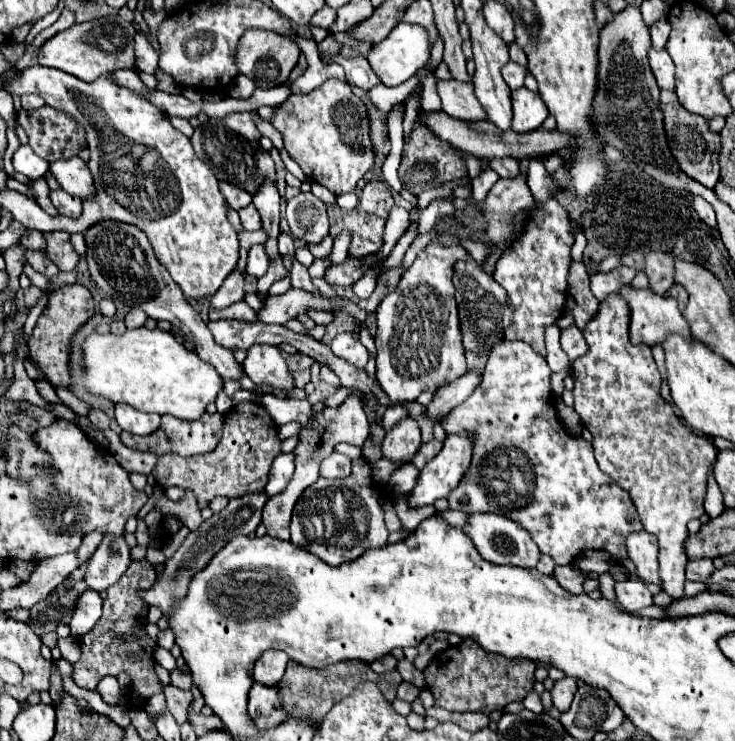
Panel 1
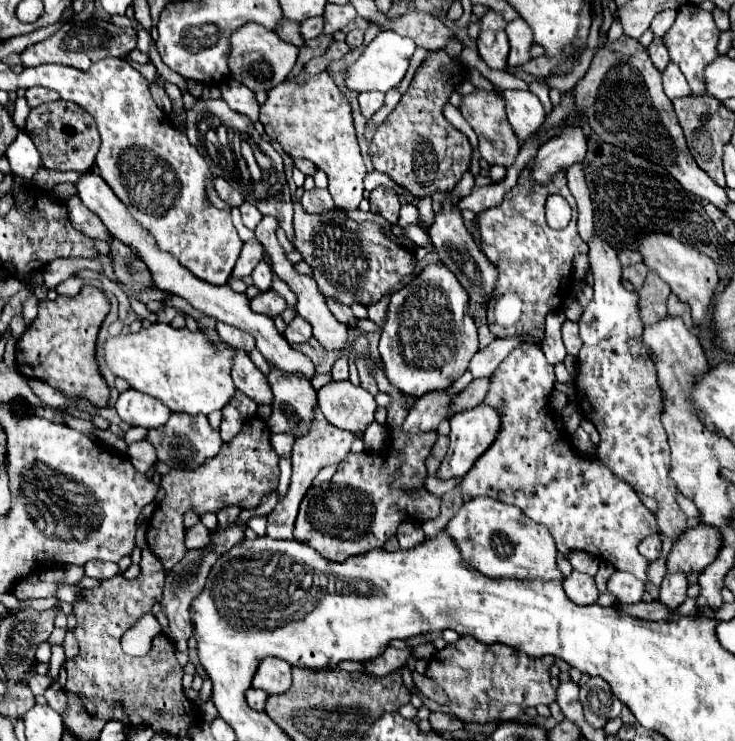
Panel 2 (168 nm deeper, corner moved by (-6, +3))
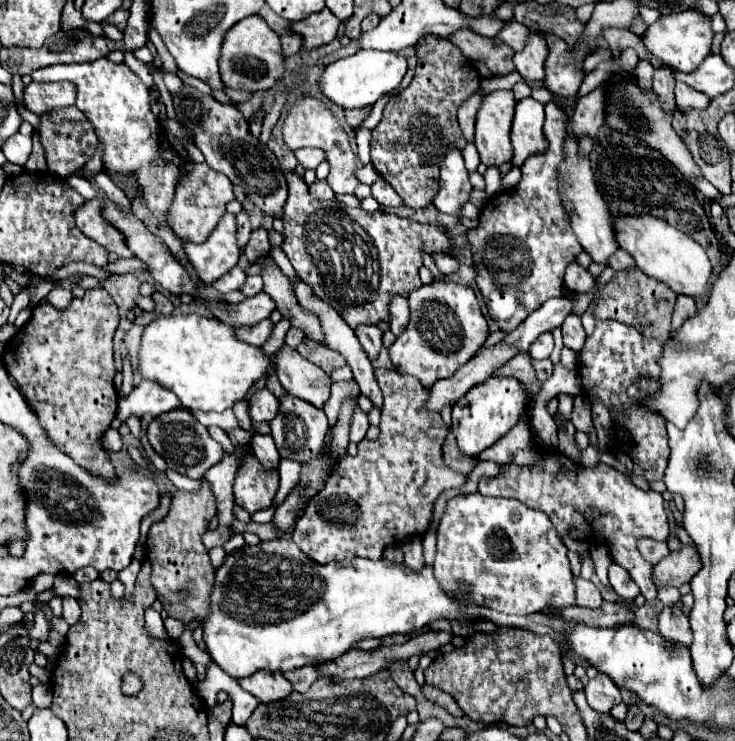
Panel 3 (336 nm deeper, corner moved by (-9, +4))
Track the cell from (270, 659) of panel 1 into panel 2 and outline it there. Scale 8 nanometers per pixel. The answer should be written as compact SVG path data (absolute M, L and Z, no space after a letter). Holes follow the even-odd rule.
M267 657L259 665L251 687L263 689L269 695L283 693L291 687L291 665L287 665L283 659L277 657Z

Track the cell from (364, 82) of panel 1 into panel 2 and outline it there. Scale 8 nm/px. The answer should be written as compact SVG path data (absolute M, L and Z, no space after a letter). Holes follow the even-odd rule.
M285 19L275 33L277 33L283 41L289 41L289 43L293 43L293 45L297 45L297 47L303 47L303 45L305 45L305 39L303 39L303 35L301 35L301 31L299 31L299 23L295 23L295 21Z

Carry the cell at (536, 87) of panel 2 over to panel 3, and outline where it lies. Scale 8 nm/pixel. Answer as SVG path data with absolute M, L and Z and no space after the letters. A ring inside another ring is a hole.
M548 102L544 122L544 134L550 144L548 152L530 156L520 168L520 184L500 196L488 198L480 212L480 226L466 232L472 246L476 284L484 296L488 314L504 332L516 330L548 298L562 296L564 270L582 252L558 192L556 166L562 160L564 130L566 114L560 106Z

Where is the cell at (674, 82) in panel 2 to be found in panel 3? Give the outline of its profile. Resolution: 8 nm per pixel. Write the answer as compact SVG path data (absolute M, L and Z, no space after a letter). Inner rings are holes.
M676 82L676 106L678 108L696 108L696 110L704 110L710 104L710 98L702 92L692 90L690 86Z

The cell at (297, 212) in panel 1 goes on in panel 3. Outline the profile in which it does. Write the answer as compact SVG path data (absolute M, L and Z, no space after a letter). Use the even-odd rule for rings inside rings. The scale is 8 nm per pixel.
M316 180L316 182L310 186L310 194L312 194L314 198L318 198L318 200L330 200L330 198L334 198L334 192L332 192L332 188L328 186L326 180Z

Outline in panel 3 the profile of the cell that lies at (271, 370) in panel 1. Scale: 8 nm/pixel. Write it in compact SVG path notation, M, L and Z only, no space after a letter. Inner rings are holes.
M284 394L280 398L278 416L270 422L270 428L272 428L272 438L280 452L280 458L288 458L288 460L304 464L304 462L310 462L322 450L322 444L324 444L330 424L328 424L324 410L314 408L312 404L296 398L296 396Z

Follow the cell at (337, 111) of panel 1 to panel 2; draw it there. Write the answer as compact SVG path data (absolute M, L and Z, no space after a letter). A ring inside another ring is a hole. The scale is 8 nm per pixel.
M319 73L303 85L287 79L279 87L273 87L265 105L261 105L259 119L265 125L265 133L279 141L285 153L309 159L317 169L327 173L329 193L339 209L359 207L365 191L363 179L367 175L367 167L357 145L351 105L333 83L331 75Z

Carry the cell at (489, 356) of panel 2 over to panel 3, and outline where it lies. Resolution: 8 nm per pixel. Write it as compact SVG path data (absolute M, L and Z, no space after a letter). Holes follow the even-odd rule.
M576 294L550 298L548 302L544 302L542 308L538 308L534 314L530 314L530 318L526 318L526 322L522 322L522 326L518 326L518 330L510 332L506 336L506 342L516 344L520 348L520 352L528 352L528 346L540 334L550 332L552 328L560 326L564 322L564 318L574 312L574 306L572 306L574 298L576 298Z

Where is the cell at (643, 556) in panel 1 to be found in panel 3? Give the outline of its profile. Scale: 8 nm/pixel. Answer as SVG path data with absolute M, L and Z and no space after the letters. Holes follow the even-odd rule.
M644 538L642 542L638 542L638 550L650 564L658 564L670 552L666 542L658 542L652 538Z

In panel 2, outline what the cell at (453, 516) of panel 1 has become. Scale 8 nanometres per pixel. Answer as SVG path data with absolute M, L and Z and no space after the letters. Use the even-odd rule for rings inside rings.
M383 371L375 373L375 381L381 391L393 397L393 405L387 409L390 440L387 448L377 454L349 453L347 459L341 461L339 473L331 481L307 491L295 521L295 539L307 543L331 561L345 561L347 557L383 547L383 543L395 535L403 519L415 517L427 521L439 517L441 511L441 499L427 493L423 487L423 479L427 475L425 459L437 439L437 433L401 433L401 423L407 417L407 409L403 407L403 393L387 381ZM411 485L421 485L421 491L413 489Z

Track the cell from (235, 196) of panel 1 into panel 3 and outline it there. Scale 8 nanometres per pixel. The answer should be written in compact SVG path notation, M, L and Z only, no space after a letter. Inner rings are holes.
M184 162L182 170L184 170L182 172L184 176L182 176L182 182L178 182L174 190L174 202L170 206L168 226L184 242L206 242L206 238L210 236L210 230L218 226L222 214L226 212L224 206L234 200L232 182L224 174L212 170L208 164Z

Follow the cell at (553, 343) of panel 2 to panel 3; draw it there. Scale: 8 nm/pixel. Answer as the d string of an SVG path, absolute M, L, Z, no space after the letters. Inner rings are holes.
M548 332L548 334L542 334L542 338L538 338L538 342L534 342L534 346L530 346L528 354L536 360L542 360L542 358L550 358L552 350L554 350L554 338Z

